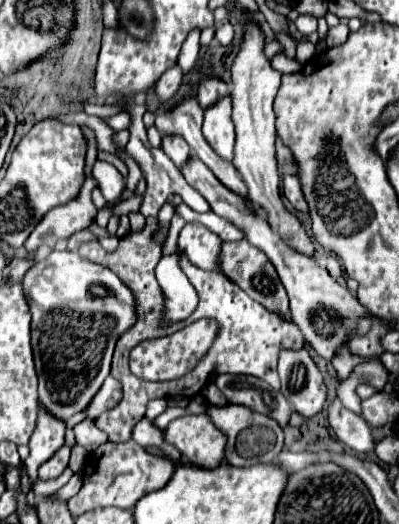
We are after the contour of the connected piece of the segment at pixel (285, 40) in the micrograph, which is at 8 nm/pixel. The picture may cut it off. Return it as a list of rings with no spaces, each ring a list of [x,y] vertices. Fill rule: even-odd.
[[[275,33],[275,39],[277,39],[284,47],[284,52],[288,57],[295,58],[296,43],[289,35],[284,33]]]

